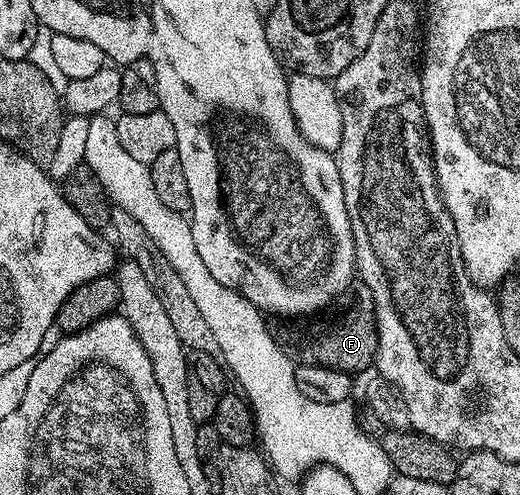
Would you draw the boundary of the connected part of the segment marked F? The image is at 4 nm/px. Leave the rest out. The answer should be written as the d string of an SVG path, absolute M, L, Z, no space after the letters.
M357 289L356 307L345 312L333 322L324 322L317 330L304 334L300 338L300 359L306 365L325 366L328 369L342 370L348 375L356 376L359 370L373 365L376 360L376 313L374 300L370 292Z

